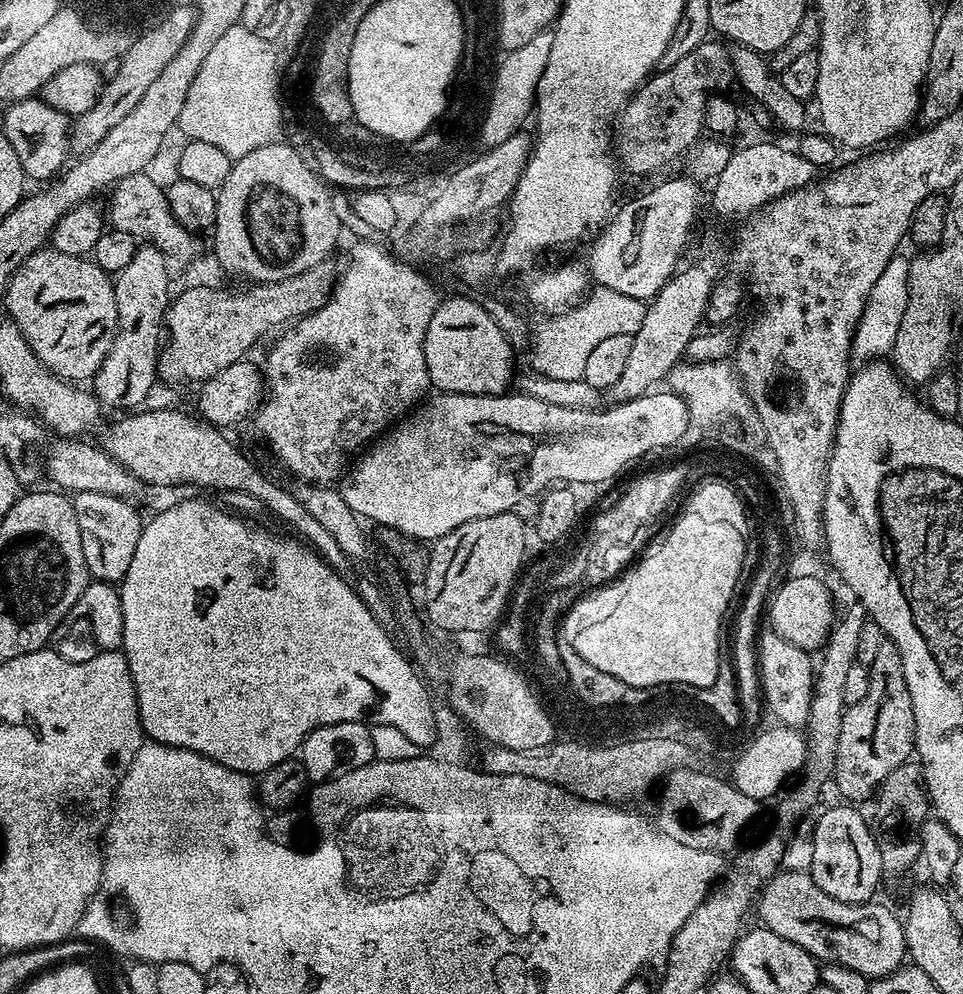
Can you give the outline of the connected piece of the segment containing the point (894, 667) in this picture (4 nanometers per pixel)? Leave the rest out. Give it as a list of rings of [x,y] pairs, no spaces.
[[[885,638],[877,655],[869,664],[869,689],[861,702],[849,705],[841,720],[833,783],[847,803],[863,804],[875,795],[890,770],[907,763],[913,755],[916,741],[914,708],[909,686],[902,669],[902,658],[894,642]]]

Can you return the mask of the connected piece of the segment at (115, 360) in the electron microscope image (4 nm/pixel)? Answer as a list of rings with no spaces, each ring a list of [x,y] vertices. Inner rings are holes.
[[[155,246],[137,247],[134,258],[126,266],[126,270],[115,273],[116,290],[116,333],[112,339],[110,350],[90,381],[91,391],[101,405],[120,410],[136,410],[158,384],[156,360],[162,347],[162,325],[170,303],[168,296],[168,264],[165,256]]]

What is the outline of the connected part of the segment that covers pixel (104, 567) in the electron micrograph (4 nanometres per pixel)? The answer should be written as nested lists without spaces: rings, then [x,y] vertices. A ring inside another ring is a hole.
[[[78,492],[71,497],[74,514],[78,514],[78,530],[82,534],[82,558],[86,558],[92,580],[115,585],[130,570],[130,558],[138,547],[142,519],[136,513],[136,504],[114,494]]]

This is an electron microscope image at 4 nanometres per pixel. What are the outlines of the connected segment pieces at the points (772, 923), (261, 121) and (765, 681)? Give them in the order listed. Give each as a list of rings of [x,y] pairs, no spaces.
[[[780,870],[760,889],[754,904],[754,912],[756,908],[757,914],[760,915],[759,923],[763,927],[786,938],[786,942],[794,942],[794,946],[802,946],[802,950],[806,950],[818,962],[841,964],[850,970],[858,970],[858,974],[875,978],[890,974],[895,968],[901,967],[906,960],[904,925],[901,917],[895,916],[886,905],[876,903],[838,902],[836,898],[830,898],[828,894],[822,894],[822,890],[818,890],[811,871]]]
[[[241,23],[234,25],[214,42],[198,66],[186,102],[182,102],[179,131],[184,131],[188,140],[211,142],[233,158],[251,156],[262,146],[277,143],[282,127],[277,119],[275,81],[272,53],[262,38],[250,34]]]
[[[770,628],[765,629],[757,639],[759,657],[759,685],[763,703],[777,716],[779,723],[786,728],[803,729],[808,723],[814,675],[814,660],[803,648],[794,646]]]

